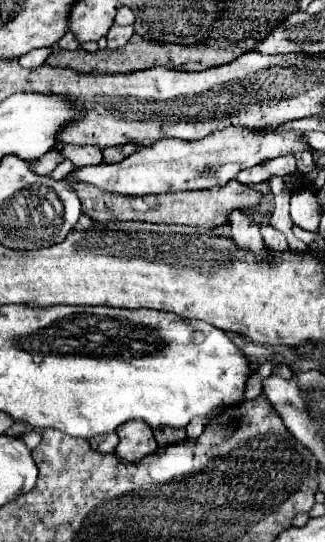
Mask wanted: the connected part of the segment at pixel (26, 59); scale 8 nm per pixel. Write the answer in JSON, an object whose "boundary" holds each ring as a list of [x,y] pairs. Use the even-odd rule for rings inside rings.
{"boundary":[[[38,48],[38,50],[32,50],[32,52],[24,54],[20,58],[20,64],[24,68],[38,68],[38,66],[44,66],[46,64],[46,60],[48,60],[50,54],[52,54],[50,48]]]}

